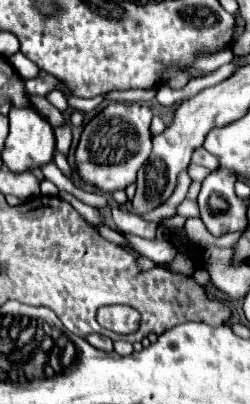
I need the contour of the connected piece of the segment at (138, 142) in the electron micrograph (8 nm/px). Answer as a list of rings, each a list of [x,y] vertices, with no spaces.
[[[111,102],[93,120],[89,120],[75,150],[75,170],[81,180],[85,184],[97,186],[103,192],[123,190],[133,184],[137,170],[151,152],[151,118],[151,108],[141,102]]]

